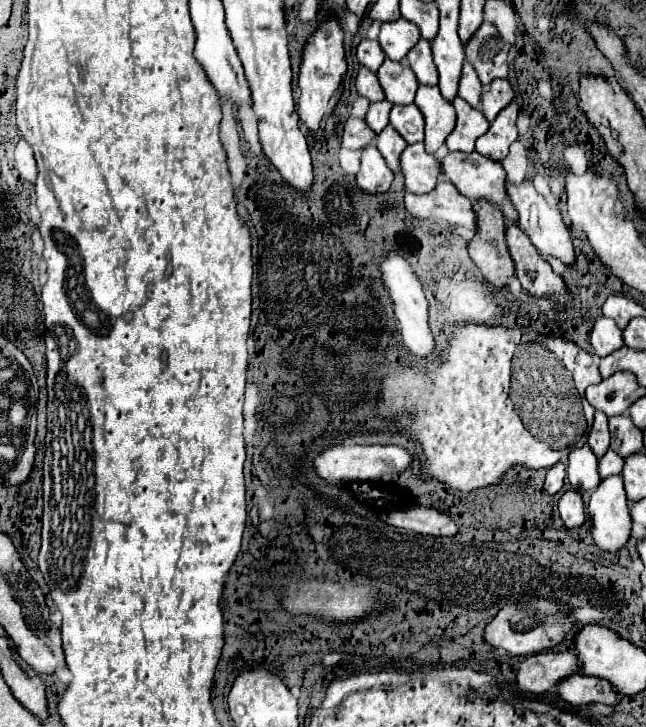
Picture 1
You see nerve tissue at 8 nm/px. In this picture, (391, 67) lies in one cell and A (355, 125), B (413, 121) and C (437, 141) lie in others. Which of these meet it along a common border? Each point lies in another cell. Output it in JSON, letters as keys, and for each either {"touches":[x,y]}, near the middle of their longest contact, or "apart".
{"A":"apart","B":{"touches":[403,104]},"C":{"touches":[415,93]}}

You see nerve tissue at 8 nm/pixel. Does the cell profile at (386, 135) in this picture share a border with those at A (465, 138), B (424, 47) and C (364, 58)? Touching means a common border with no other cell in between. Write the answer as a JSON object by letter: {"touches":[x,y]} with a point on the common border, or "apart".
{"A":"apart","B":"apart","C":"apart"}

